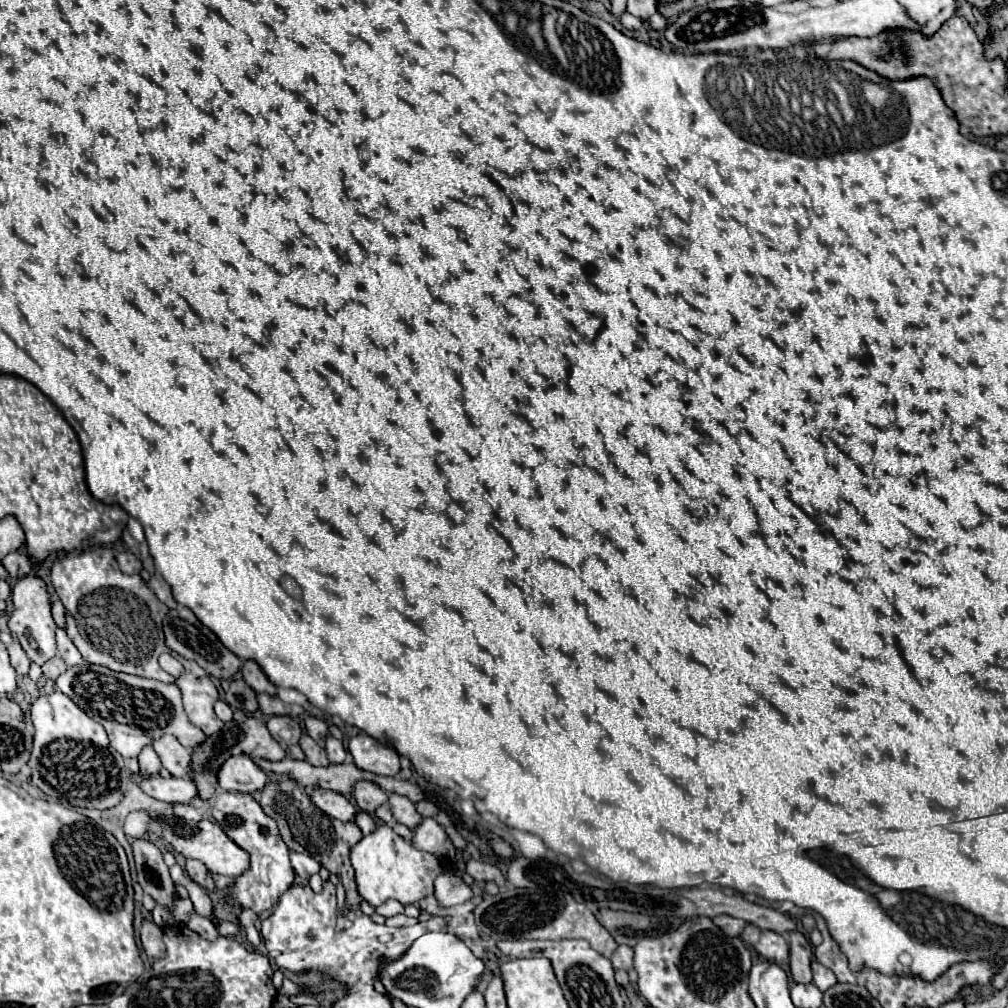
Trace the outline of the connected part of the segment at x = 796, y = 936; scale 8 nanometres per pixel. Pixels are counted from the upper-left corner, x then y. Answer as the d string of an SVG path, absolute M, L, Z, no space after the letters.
M793 931L789 935L789 945L791 945L791 975L795 983L811 983L813 973L811 973L811 961L813 961L813 945L811 941L799 933Z

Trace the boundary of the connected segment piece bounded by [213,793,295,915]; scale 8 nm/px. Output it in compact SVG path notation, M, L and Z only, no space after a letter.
M221 793L217 795L213 803L213 817L223 829L223 833L237 843L241 849L247 849L249 853L249 869L241 873L227 889L225 889L225 901L229 905L239 905L243 909L251 909L257 915L269 911L273 905L277 905L279 897L293 885L295 871L289 861L289 847L285 841L281 841L281 835L277 831L277 823L263 813L261 805L255 801L253 795L247 793Z

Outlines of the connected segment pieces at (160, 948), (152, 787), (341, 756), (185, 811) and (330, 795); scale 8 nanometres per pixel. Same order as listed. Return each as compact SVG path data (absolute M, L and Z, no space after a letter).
M143 921L141 929L141 943L149 959L161 959L165 957L165 943L163 943L163 931L153 921Z
M147 777L141 779L141 789L165 803L191 803L197 797L197 785L193 779L163 779L163 777Z
M327 735L327 743L325 743L325 751L331 759L331 763L343 763L347 759L347 751L343 747L343 743L331 735Z
M173 805L173 811L175 811L175 815L179 815L179 817L186 821L200 821L202 819L201 813L195 807L191 807L191 805Z
M315 787L309 791L311 801L315 803L315 807L319 807L323 813L327 813L333 819L339 821L353 821L355 815L355 807L347 801L347 797L343 797L341 793L335 791L327 791L321 787Z

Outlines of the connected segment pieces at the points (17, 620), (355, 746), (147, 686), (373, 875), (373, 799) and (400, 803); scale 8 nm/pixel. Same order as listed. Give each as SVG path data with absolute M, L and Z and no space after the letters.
M27 575L15 583L11 599L13 599L13 611L7 623L9 629L17 633L17 639L27 657L37 665L45 665L49 659L57 655L57 641L55 641L57 623L53 621L51 615L51 595L47 591L47 583L39 575Z
M359 733L351 737L349 751L359 769L371 771L377 775L397 775L399 773L399 755L395 749L381 745L377 739L367 733Z
M81 663L59 675L55 685L79 709L105 727L111 747L125 759L137 757L145 745L151 745L167 733L175 735L181 745L189 749L195 749L207 741L207 735L187 719L181 705L181 691L175 683L161 683L155 679L117 673L103 665Z
M379 825L351 849L351 865L355 869L357 891L371 907L379 907L387 899L397 899L403 905L419 903L423 897L433 895L433 881L443 871L435 855L415 849L387 825Z
M359 781L353 789L353 797L355 797L359 809L363 809L369 815L375 815L375 809L379 805L387 803L387 793L371 781Z
M391 793L391 795L389 795L389 807L391 807L393 817L395 817L399 823L407 825L411 831L415 831L415 829L421 825L421 821L423 821L423 817L417 813L415 805L413 805L407 797L403 797L403 795Z

